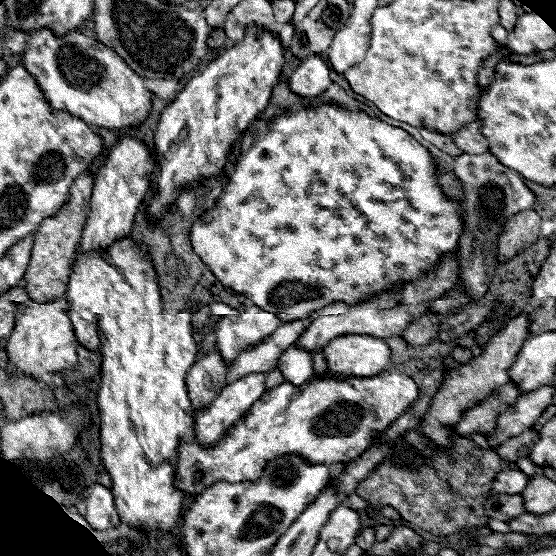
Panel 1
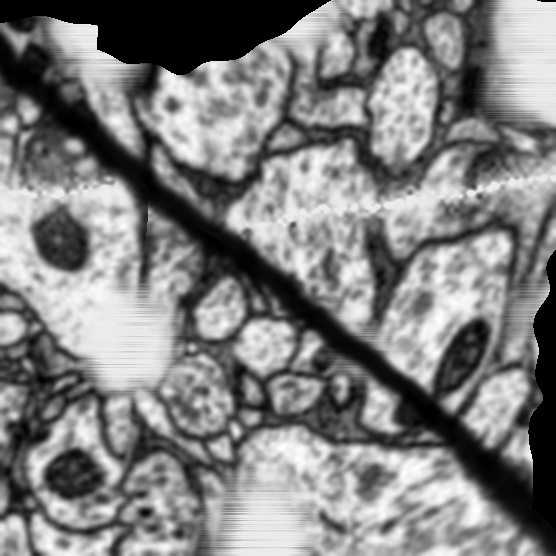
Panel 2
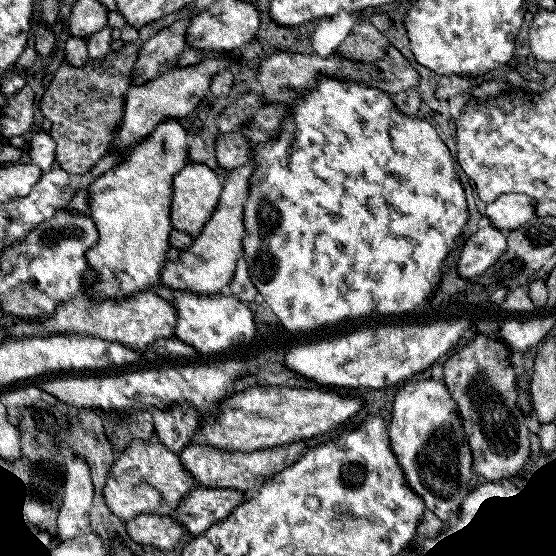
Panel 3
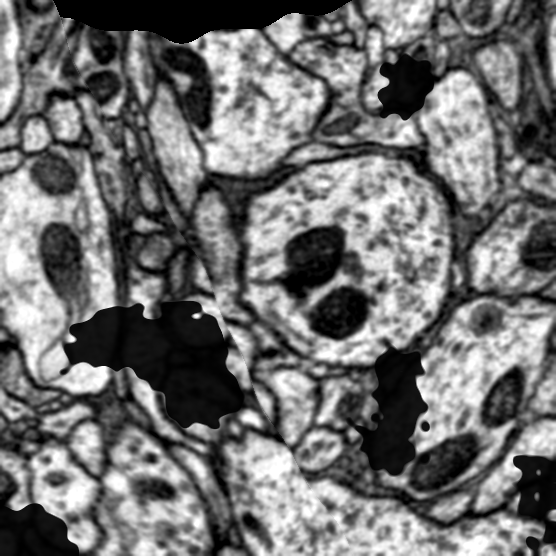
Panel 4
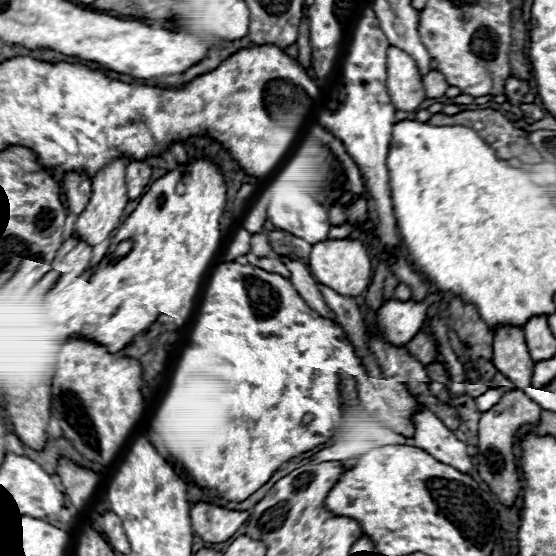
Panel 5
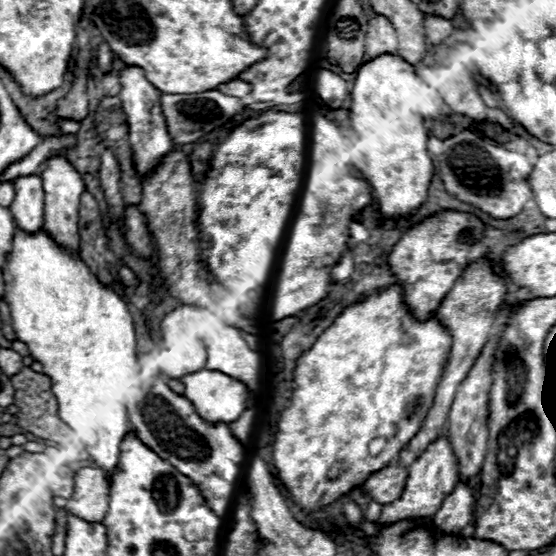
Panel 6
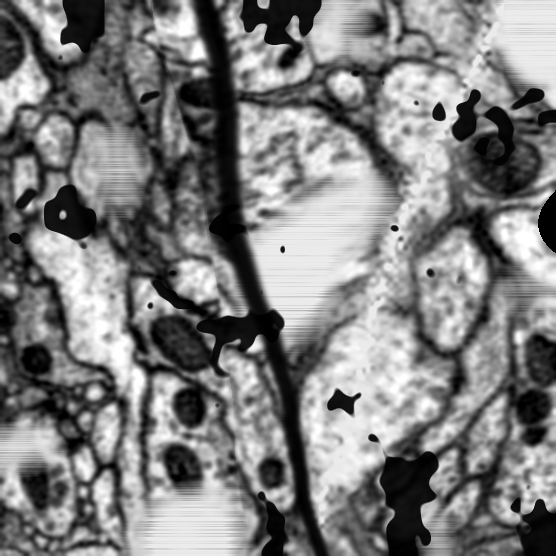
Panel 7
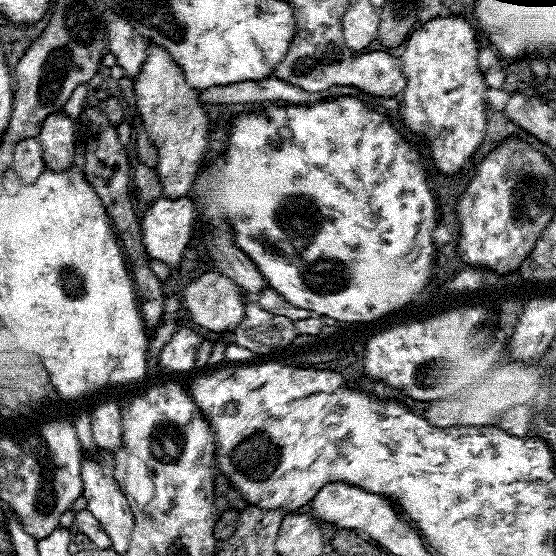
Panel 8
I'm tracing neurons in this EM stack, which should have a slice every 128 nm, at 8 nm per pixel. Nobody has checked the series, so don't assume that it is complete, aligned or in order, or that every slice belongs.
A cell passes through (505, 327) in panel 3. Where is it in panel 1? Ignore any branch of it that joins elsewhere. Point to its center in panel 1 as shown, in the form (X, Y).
(217, 12)

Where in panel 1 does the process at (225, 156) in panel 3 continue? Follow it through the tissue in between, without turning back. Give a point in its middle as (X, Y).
(420, 332)

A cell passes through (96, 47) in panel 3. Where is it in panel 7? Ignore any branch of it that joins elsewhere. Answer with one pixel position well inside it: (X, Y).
(5, 282)

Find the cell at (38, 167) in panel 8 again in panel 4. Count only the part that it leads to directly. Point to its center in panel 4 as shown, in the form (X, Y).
(36, 136)

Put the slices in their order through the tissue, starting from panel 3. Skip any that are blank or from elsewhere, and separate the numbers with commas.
3, 1, 7, 6, 5, 8, 4, 2

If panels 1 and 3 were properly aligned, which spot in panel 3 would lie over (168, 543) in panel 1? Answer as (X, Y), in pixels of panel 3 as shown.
(11, 350)

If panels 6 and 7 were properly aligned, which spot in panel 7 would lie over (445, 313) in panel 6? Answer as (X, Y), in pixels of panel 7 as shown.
(484, 317)

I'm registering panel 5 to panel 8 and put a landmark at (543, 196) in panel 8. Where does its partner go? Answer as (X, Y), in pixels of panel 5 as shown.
(67, 443)

